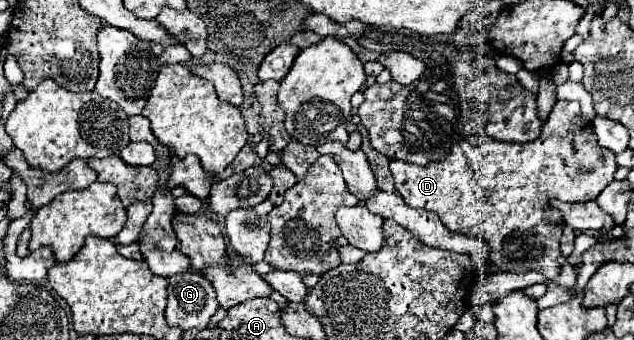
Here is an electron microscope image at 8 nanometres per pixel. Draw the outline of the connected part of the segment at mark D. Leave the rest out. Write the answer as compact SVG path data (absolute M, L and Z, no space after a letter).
M556 102L554 110L550 112L546 124L542 126L542 134L532 140L532 142L524 142L524 144L516 144L516 142L498 142L494 138L490 138L488 134L474 134L474 136L468 136L464 140L460 140L458 144L452 146L452 150L446 154L444 160L440 162L428 162L426 166L416 166L416 164L408 164L404 160L390 160L390 172L394 176L394 186L396 186L396 192L404 198L404 202L410 206L410 208L424 208L424 210L430 210L434 214L438 214L438 218L442 220L442 224L452 230L452 232L458 232L458 234L466 234L466 236L478 236L478 238L484 238L490 248L492 248L492 264L498 268L498 270L504 270L504 272L530 272L530 270L536 270L540 274L544 274L550 282L558 284L558 286L564 286L564 288L572 288L576 284L576 270L566 262L566 258L562 256L560 252L560 236L562 236L562 220L548 220L548 212L550 212L550 200L552 198L560 198L562 202L590 202L590 200L596 200L598 194L614 180L614 172L616 172L618 164L616 164L616 156L614 152L610 150L602 150L598 146L598 140L596 140L596 134L592 130L592 124L586 122L582 116L580 116L580 104L578 102Z

